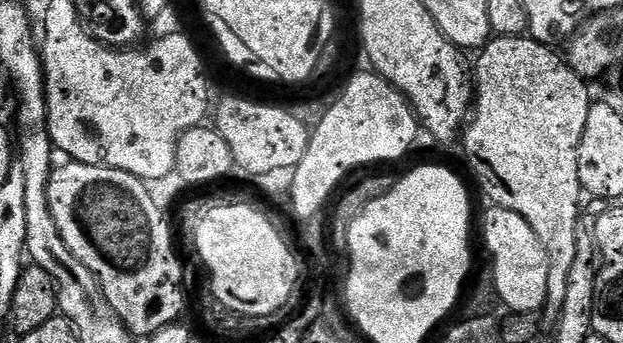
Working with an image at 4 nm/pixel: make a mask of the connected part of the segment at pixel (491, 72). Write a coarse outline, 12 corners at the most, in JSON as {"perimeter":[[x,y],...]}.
{"perimeter":[[491,37],[460,134],[493,205],[548,256],[557,323],[578,251],[587,79]]}

